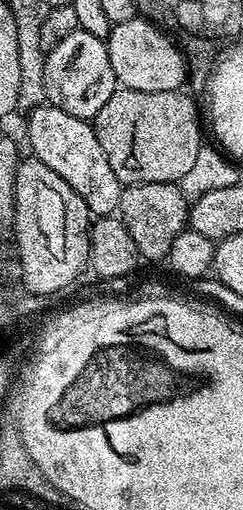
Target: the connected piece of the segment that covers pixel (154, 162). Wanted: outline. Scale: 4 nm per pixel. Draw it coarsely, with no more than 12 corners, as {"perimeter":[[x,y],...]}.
{"perimeter":[[118,89],[94,126],[122,185],[179,184],[202,146],[179,91]]}

